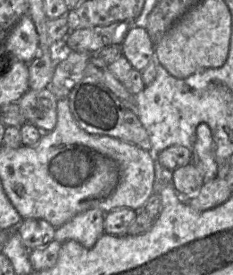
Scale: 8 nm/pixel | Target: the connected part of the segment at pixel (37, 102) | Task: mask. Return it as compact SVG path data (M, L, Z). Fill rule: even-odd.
M49 88L28 89L17 101L27 122L43 133L52 131L57 122L57 99Z

